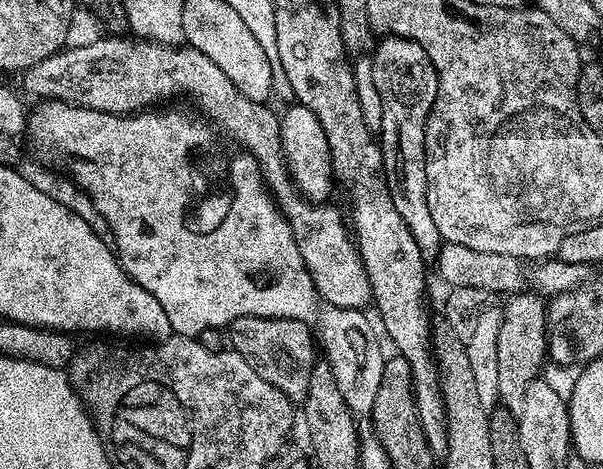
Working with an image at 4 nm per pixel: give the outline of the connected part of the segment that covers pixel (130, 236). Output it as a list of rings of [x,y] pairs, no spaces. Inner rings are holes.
[[[43,100],[38,105],[39,107],[36,110],[32,109],[29,114],[29,135],[31,134],[32,140],[39,145],[40,152],[48,154],[57,165],[64,166],[71,173],[72,180],[91,197],[96,212],[107,221],[107,226],[115,237],[113,249],[123,270],[134,282],[141,284],[145,292],[157,296],[161,308],[165,308],[165,316],[169,316],[169,324],[175,334],[186,338],[199,338],[206,330],[215,330],[218,326],[230,327],[231,322],[238,318],[295,318],[298,322],[311,327],[322,353],[323,350],[327,353],[324,354],[325,360],[330,364],[331,371],[335,373],[337,388],[341,388],[341,396],[345,396],[345,404],[349,404],[351,413],[359,420],[370,419],[373,412],[373,399],[377,396],[377,387],[381,385],[381,372],[385,361],[385,353],[383,354],[382,348],[379,347],[379,338],[375,335],[370,320],[361,311],[354,310],[354,305],[334,306],[317,292],[305,268],[305,260],[301,260],[297,240],[293,240],[293,232],[285,216],[271,199],[271,193],[267,191],[267,186],[263,183],[259,165],[253,160],[251,154],[235,152],[239,154],[233,155],[232,158],[219,158],[219,142],[215,139],[216,131],[202,117],[194,113],[186,114],[183,110],[160,109],[158,112],[140,112],[128,116],[86,110],[83,106],[68,106],[66,102],[54,100]]]

